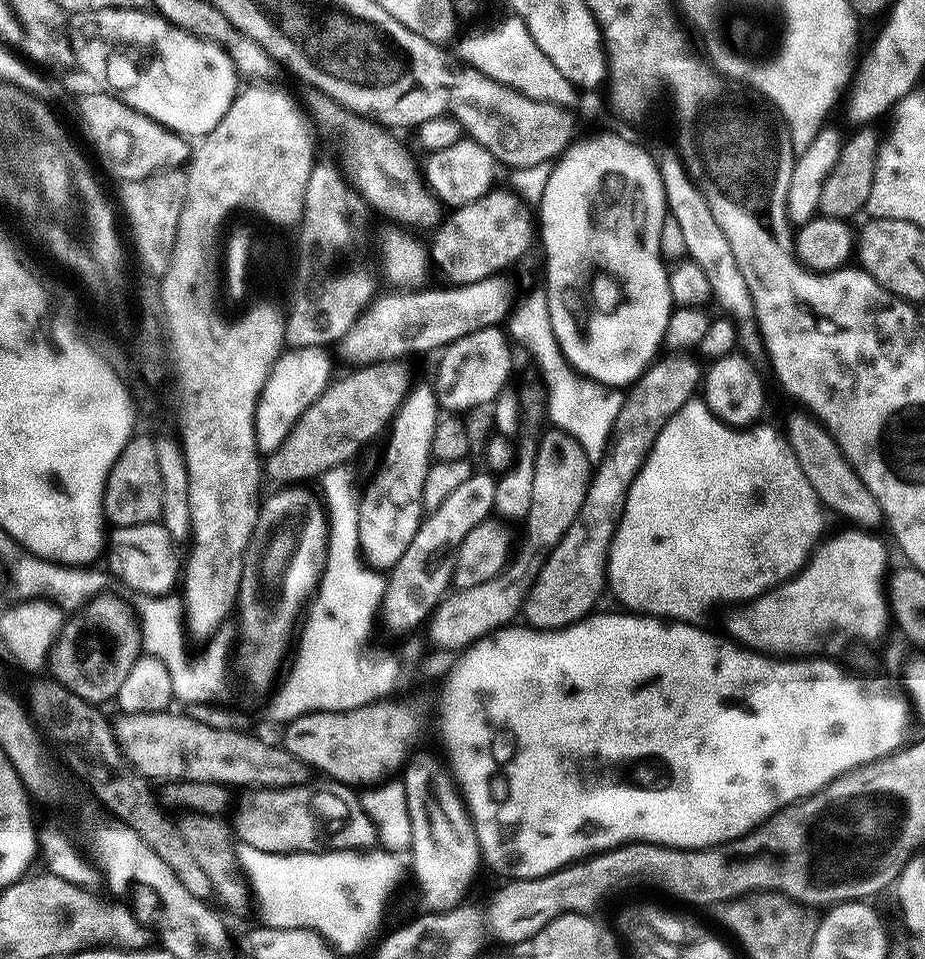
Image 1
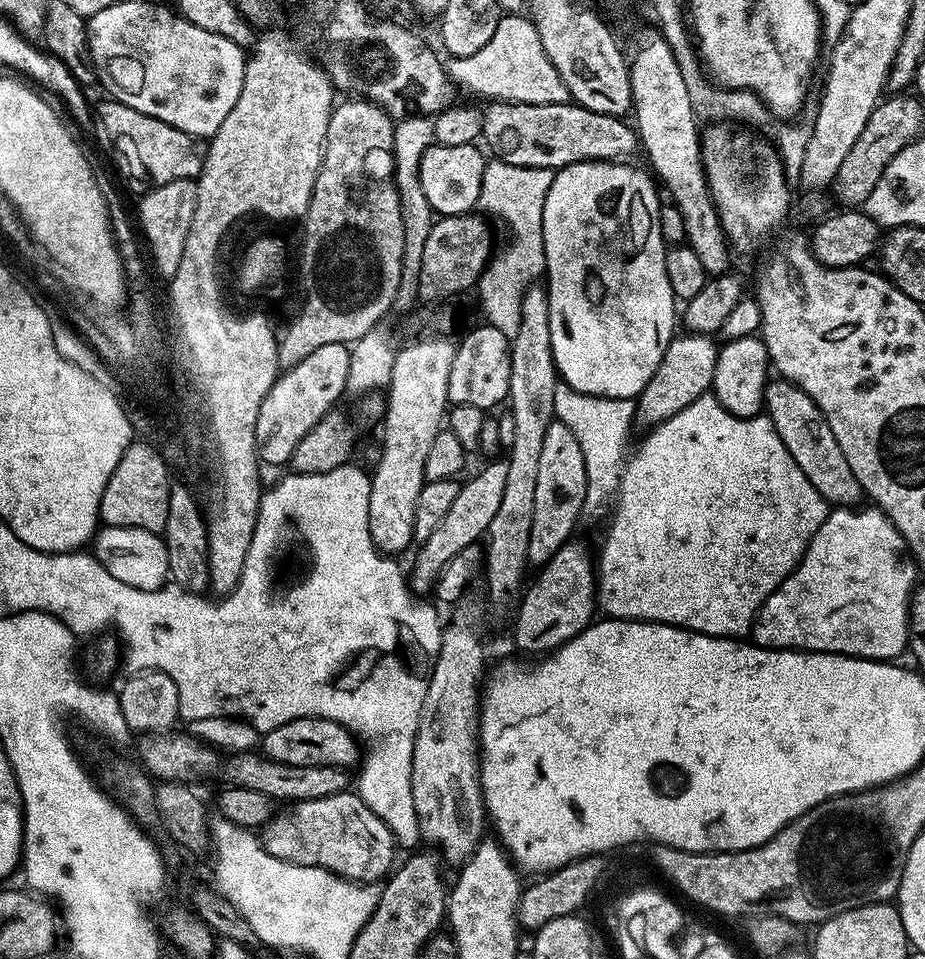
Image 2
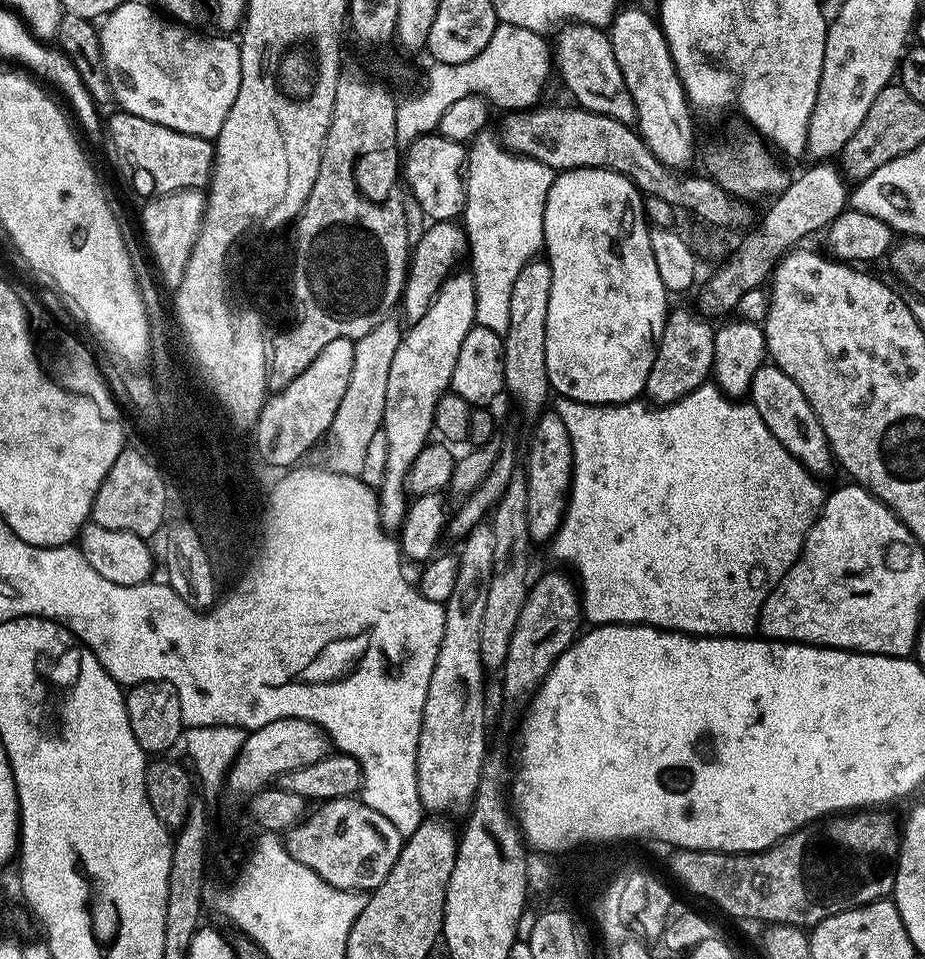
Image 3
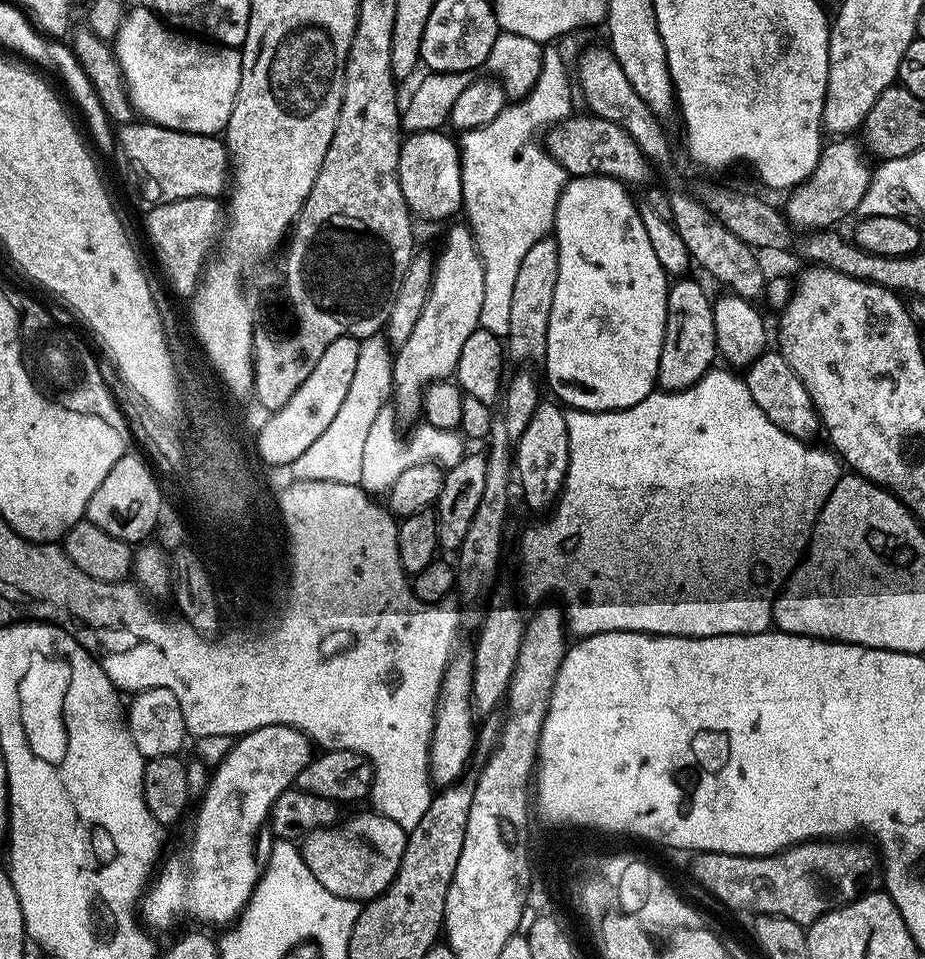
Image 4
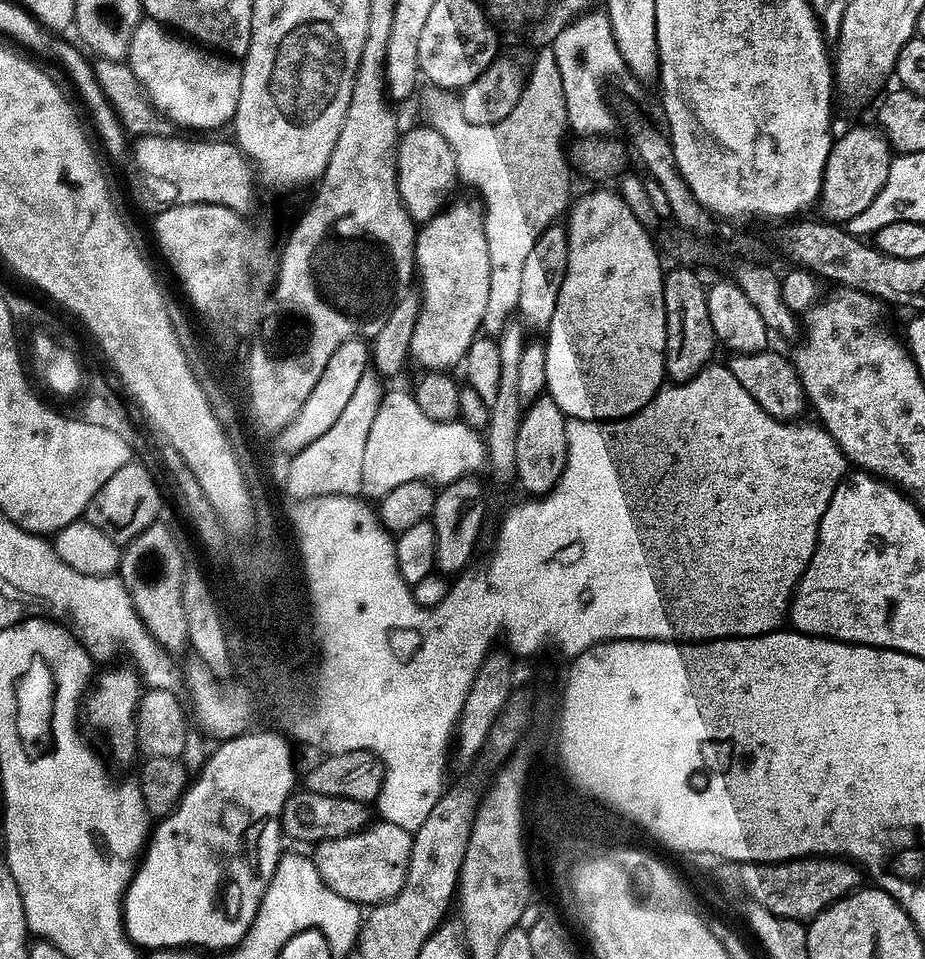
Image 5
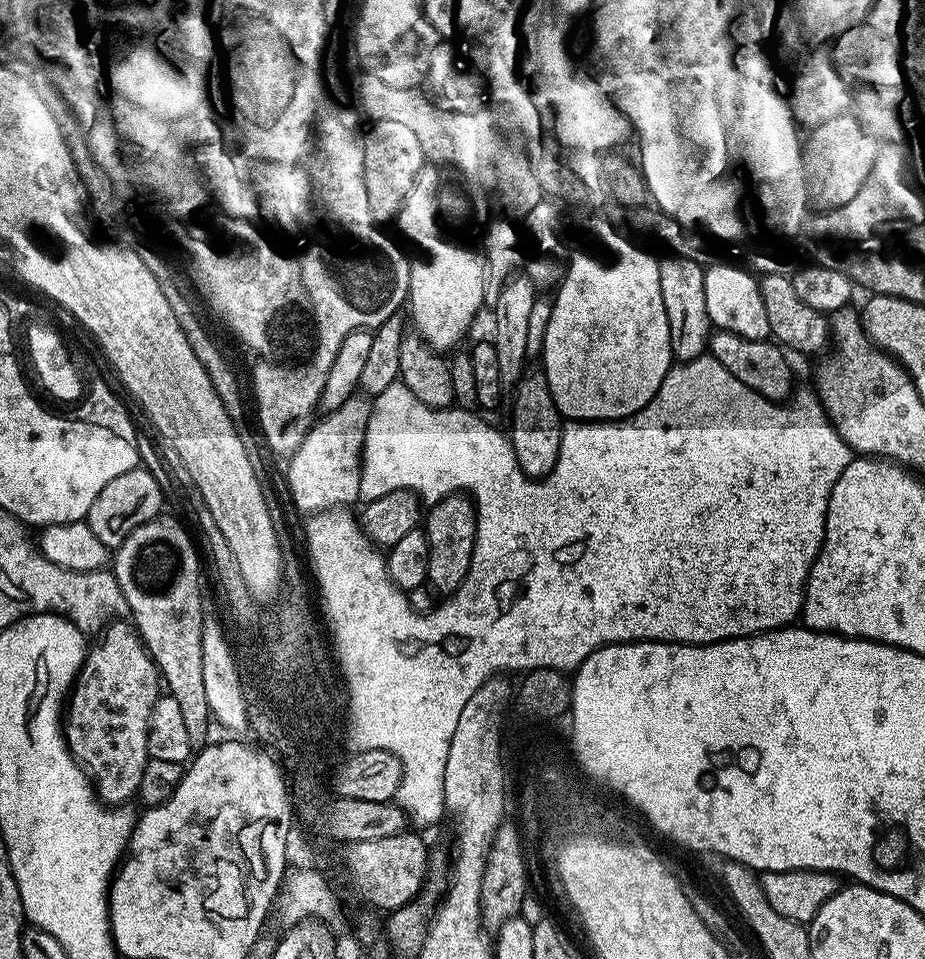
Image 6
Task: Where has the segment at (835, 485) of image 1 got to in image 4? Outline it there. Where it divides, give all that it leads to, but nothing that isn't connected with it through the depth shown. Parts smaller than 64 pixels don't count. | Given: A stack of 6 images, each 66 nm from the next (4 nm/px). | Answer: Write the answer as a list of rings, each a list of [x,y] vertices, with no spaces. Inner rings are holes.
[[[766,350],[753,364],[749,364],[746,369],[746,383],[762,414],[766,414],[766,418],[770,418],[774,426],[786,430],[786,434],[808,442],[813,439],[811,436],[816,431],[818,433],[821,431],[820,416],[812,405],[806,386],[802,386],[798,374],[790,370],[786,358],[781,356],[779,351]]]

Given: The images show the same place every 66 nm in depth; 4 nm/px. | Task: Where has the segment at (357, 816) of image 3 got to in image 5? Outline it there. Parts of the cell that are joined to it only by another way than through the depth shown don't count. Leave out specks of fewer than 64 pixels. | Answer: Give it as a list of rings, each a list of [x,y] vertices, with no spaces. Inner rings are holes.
[[[380,820],[344,838],[323,840],[315,845],[314,859],[322,882],[326,882],[334,894],[361,906],[375,906],[394,898],[398,890],[402,890],[411,849],[412,833],[402,830],[402,826],[394,826],[389,820]]]

